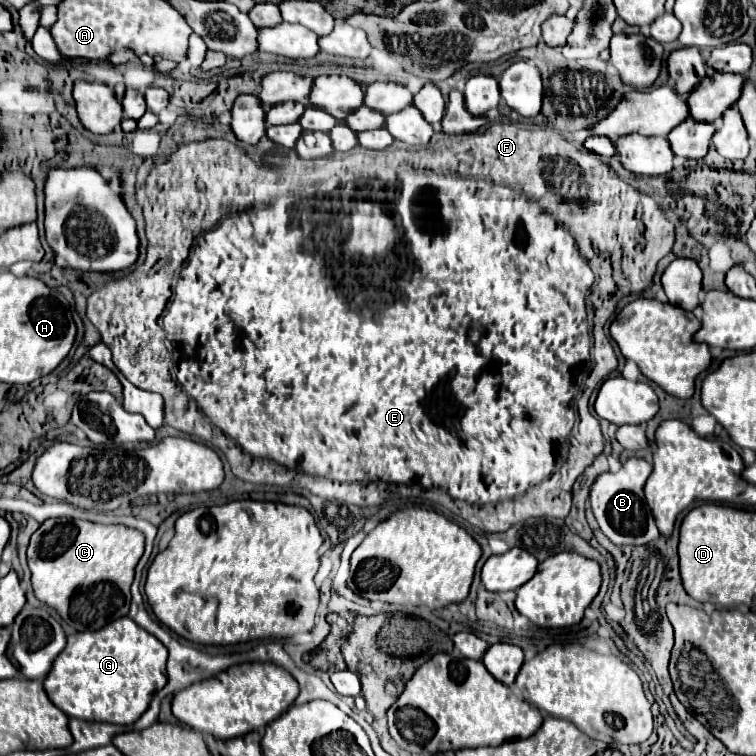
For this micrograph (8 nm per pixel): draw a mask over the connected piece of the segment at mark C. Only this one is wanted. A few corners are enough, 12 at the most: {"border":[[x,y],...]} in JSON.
{"border":[[48,519],[36,597],[76,631],[126,617],[144,535]]}

